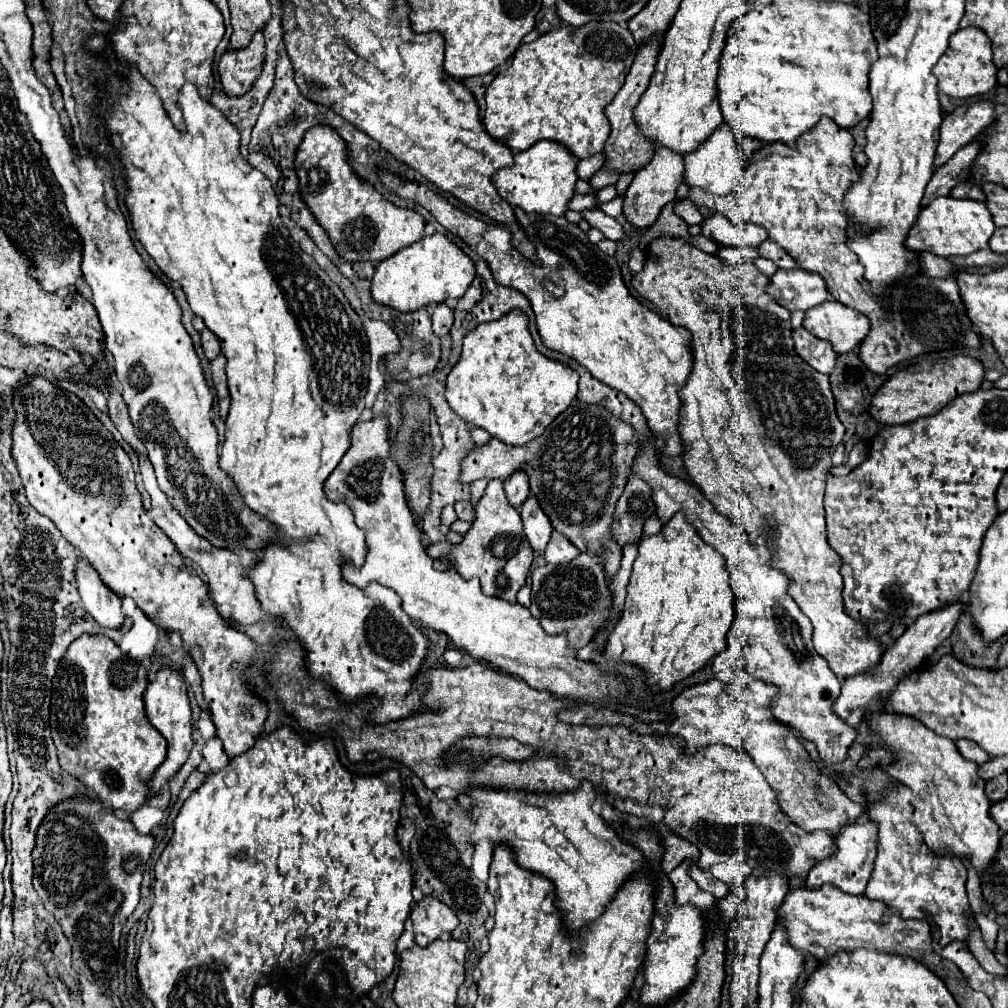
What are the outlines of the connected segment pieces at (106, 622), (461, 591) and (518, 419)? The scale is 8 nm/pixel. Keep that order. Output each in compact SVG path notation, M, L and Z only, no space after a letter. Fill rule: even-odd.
M82 557L76 561L76 587L82 597L84 609L102 625L110 629L118 629L124 621L122 603L112 589L108 589L96 569Z
M384 417L358 421L352 431L350 449L324 483L326 495L340 495L354 511L356 525L366 531L366 561L360 569L352 569L346 563L344 579L356 587L366 587L370 581L378 581L380 585L394 589L410 619L418 619L422 625L446 633L452 643L458 649L464 649L472 659L520 677L534 689L546 689L558 697L570 697L578 703L578 707L560 711L560 721L564 723L580 725L580 719L596 713L596 703L626 695L626 687L618 677L606 677L596 665L578 661L574 657L576 649L568 647L566 637L544 633L540 623L520 603L486 597L476 579L464 581L452 569L434 569L434 561L426 553L422 533L414 525L412 513L406 505L402 471L390 459L388 427L388 419Z
M522 311L508 313L500 321L478 325L468 333L460 359L446 379L446 401L452 411L506 445L524 445L542 435L568 409L576 393L576 371L538 353Z

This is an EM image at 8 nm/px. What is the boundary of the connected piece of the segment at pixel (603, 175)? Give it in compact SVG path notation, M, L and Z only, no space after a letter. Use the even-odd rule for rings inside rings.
M600 169L592 179L590 179L590 187L592 187L592 193L598 193L602 187L608 187L608 185L616 185L618 181L618 175L616 171L606 171L606 169Z

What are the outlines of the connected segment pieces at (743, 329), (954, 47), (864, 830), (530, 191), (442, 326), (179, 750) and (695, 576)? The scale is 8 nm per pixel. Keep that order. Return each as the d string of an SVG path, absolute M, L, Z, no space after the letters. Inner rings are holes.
M660 235L656 239L650 241L648 245L648 253L646 253L646 261L644 261L644 269L640 273L636 273L632 277L632 287L650 303L654 303L660 313L664 317L668 317L668 321L676 327L684 327L692 333L692 341L690 341L690 349L692 349L692 359L694 365L690 369L688 381L686 385L680 389L680 421L678 421L678 433L682 437L682 445L684 445L684 469L690 475L690 479L702 489L702 493L714 503L714 509L718 513L724 513L726 517L732 517L740 527L746 529L746 533L754 539L760 535L760 527L762 525L772 525L774 529L774 537L772 537L772 567L784 571L784 575L788 577L790 585L788 585L788 595L794 597L794 601L798 603L800 611L810 619L814 633L812 633L812 643L814 649L820 657L824 657L830 665L830 669L840 677L840 679L848 679L854 677L858 673L864 673L868 669L872 669L882 653L884 647L878 643L878 639L868 637L868 627L864 627L860 621L848 617L844 613L844 605L842 605L842 575L840 575L840 557L836 555L834 549L830 549L828 541L826 541L826 521L824 521L824 489L826 489L826 477L830 475L830 467L832 467L832 453L834 449L840 445L842 437L844 437L844 425L840 423L838 415L836 415L836 407L834 407L834 395L830 391L830 383L828 383L828 375L822 375L818 371L814 371L802 357L798 357L798 353L794 351L794 343L792 343L792 327L790 327L790 311L784 309L782 305L778 305L772 297L766 295L766 287L768 287L768 277L762 274L752 261L744 264L730 267L724 265L722 261L718 261L718 257L704 253L700 249L696 249L694 245L690 245L686 239L682 237L666 237Z
M978 27L958 29L950 39L948 51L934 67L934 75L938 79L940 91L956 99L968 99L968 97L988 93L996 85L996 73L998 69L992 63L992 49L990 49L988 35Z
M862 815L852 825L846 825L846 829L842 829L840 837L836 839L838 851L832 857L816 863L810 869L810 873L806 877L806 885L810 889L816 889L822 883L832 883L832 885L840 887L846 893L854 893L854 895L864 893L866 883L870 879L870 873L872 873L874 857L876 857L876 829L878 829L876 823L872 823L868 819L868 815Z
M538 141L532 149L520 151L514 155L514 163L508 169L500 169L492 183L496 185L500 197L504 197L510 205L524 209L526 213L540 213L540 215L558 215L562 217L568 209L568 201L574 195L576 177L576 163L568 149L556 141Z
M440 303L440 305L434 307L434 313L432 313L432 331L438 337L448 335L450 327L452 327L452 321L454 321L454 313L452 313L450 307L446 307L444 303Z
M162 667L156 675L156 681L148 685L144 701L146 701L146 713L150 717L150 723L164 735L166 743L168 743L168 755L164 759L164 763L160 765L160 769L156 769L156 773L152 775L152 781L148 781L148 789L152 795L158 795L162 785L166 785L170 781L170 777L174 777L180 767L186 763L190 749L194 745L192 741L192 717L190 717L190 703L188 703L188 685L184 681L184 677L168 667Z
M676 513L658 535L644 537L640 543L628 583L624 613L608 635L604 657L610 661L634 663L648 675L652 687L658 687L656 693L670 691L676 683L700 671L712 657L716 657L718 651L726 647L726 633L732 621L734 593L728 581L724 557L700 539L696 529L686 523L684 513Z

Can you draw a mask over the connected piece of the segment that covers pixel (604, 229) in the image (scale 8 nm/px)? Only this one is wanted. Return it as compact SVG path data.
M601 209L586 210L582 214L590 226L599 229L606 238L618 242L626 237L624 228Z

